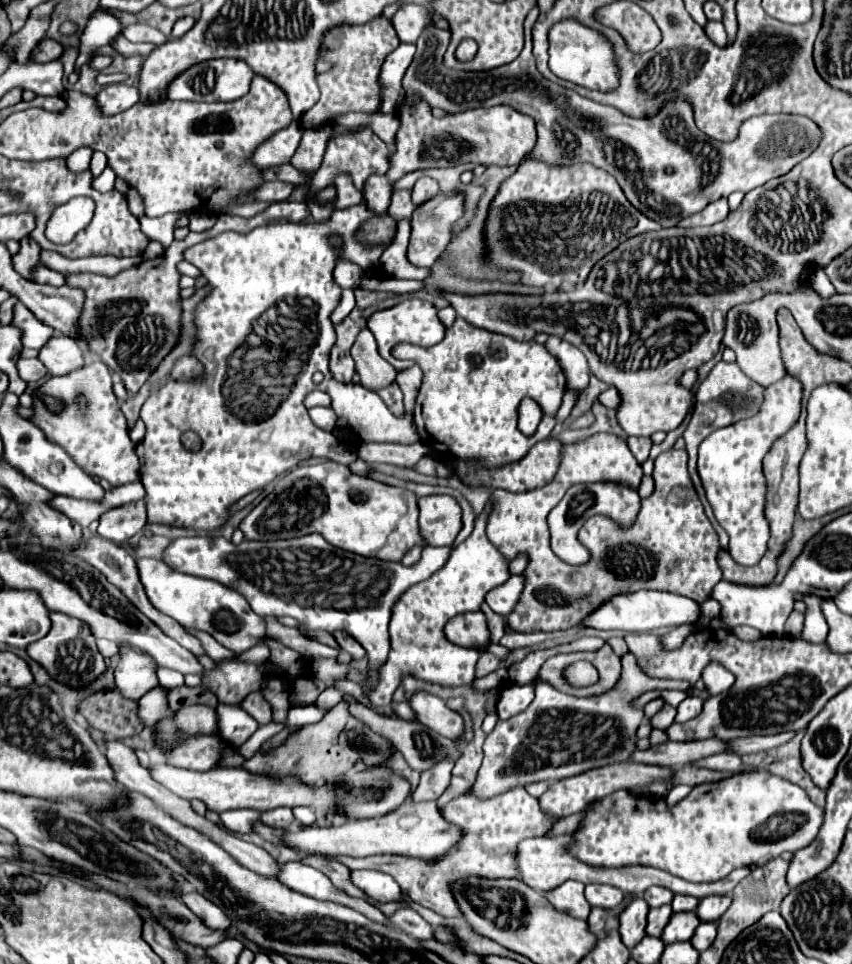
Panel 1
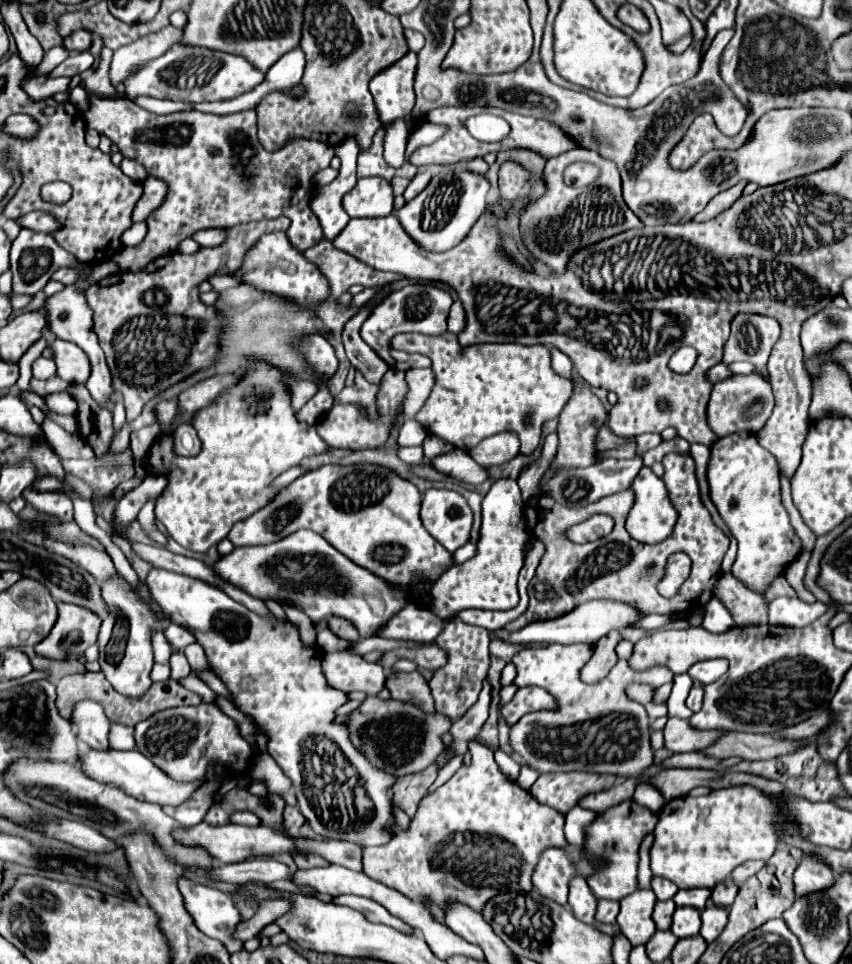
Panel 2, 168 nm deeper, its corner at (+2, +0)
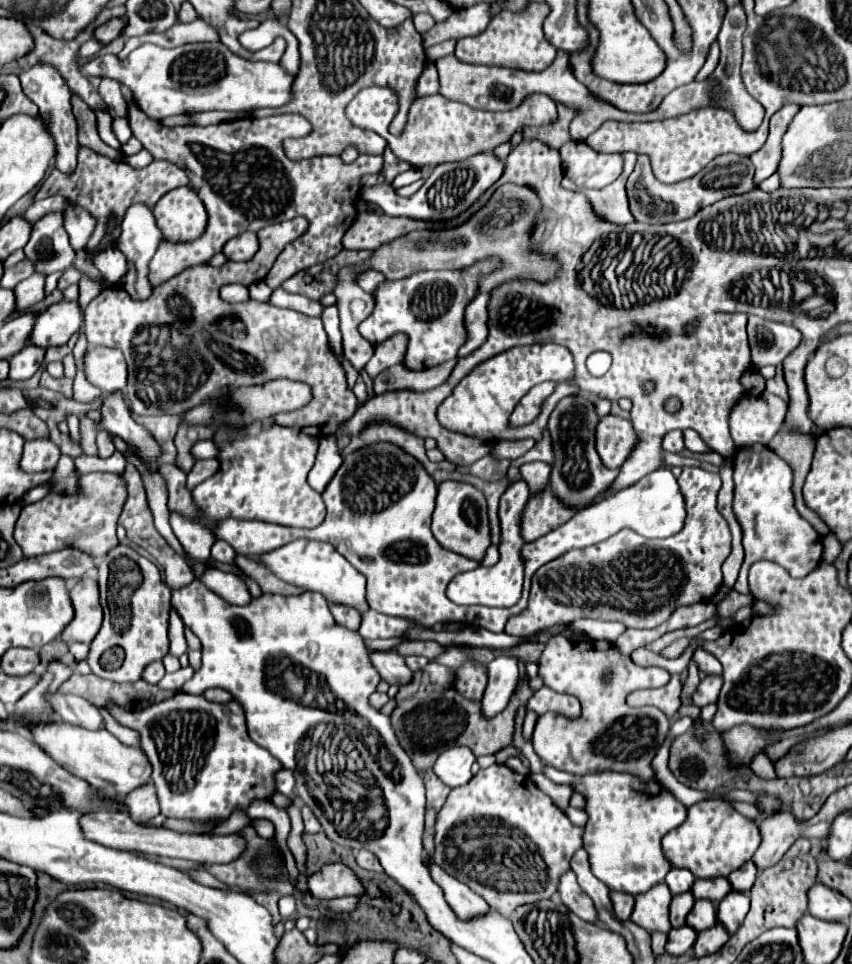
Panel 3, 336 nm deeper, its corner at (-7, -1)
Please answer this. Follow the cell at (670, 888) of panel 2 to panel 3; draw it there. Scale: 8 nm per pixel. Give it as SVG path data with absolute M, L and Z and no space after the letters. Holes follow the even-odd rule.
M673 868L665 876L665 884L669 886L669 890L671 890L673 896L677 896L681 892L689 892L691 886L693 886L693 882L695 882L693 874L689 870L685 870L685 868Z

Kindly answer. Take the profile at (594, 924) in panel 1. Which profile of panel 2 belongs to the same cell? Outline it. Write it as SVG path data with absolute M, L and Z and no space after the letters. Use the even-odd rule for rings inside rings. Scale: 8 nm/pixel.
M600 899L600 901L598 901L598 913L596 913L596 919L598 919L600 923L616 923L618 911L620 911L620 903L618 903L618 901Z

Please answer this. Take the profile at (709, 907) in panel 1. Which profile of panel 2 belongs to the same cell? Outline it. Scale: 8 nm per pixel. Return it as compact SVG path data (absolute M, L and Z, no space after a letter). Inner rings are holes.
M728 877L728 883L722 881L718 883L714 889L712 889L712 901L716 905L724 905L724 907L730 907L734 903L734 897L738 893L738 885L734 883L734 879Z

